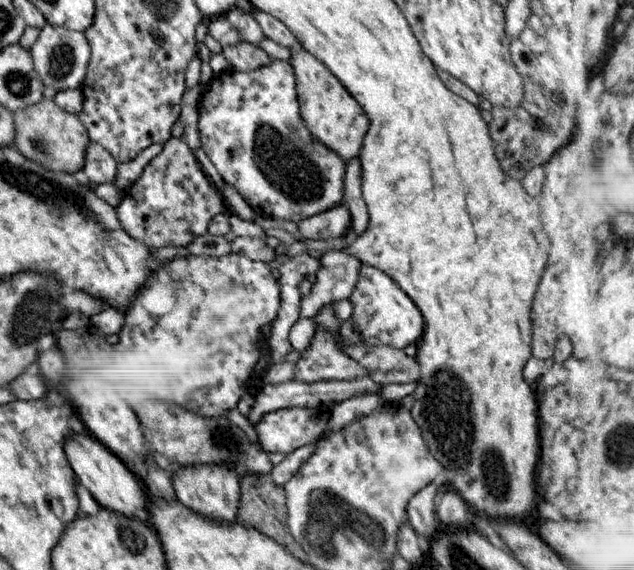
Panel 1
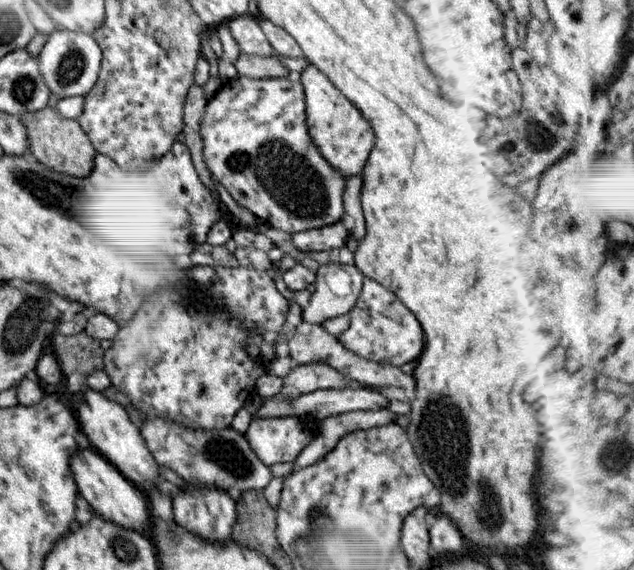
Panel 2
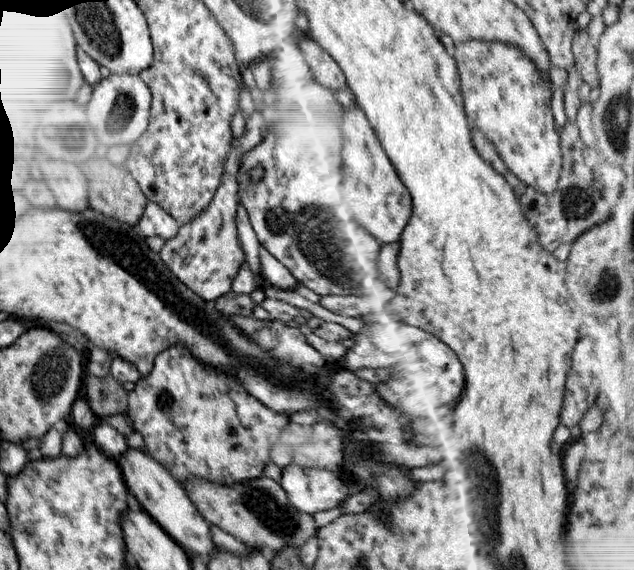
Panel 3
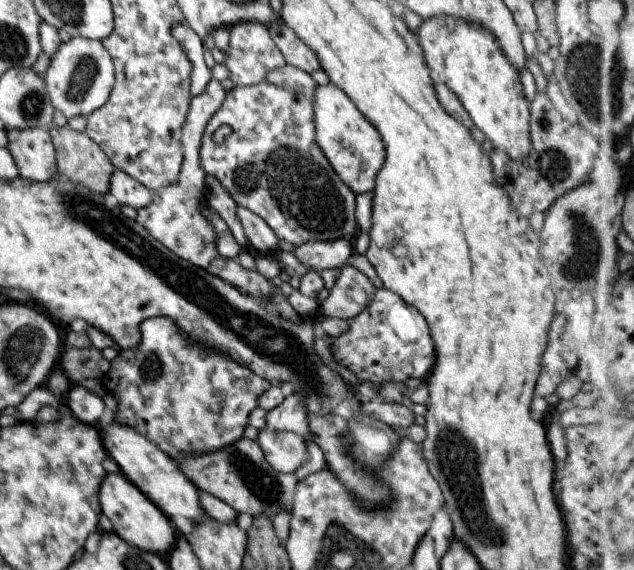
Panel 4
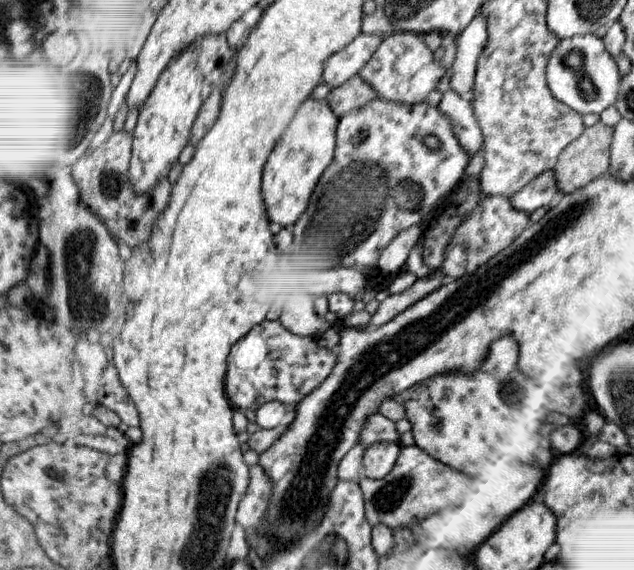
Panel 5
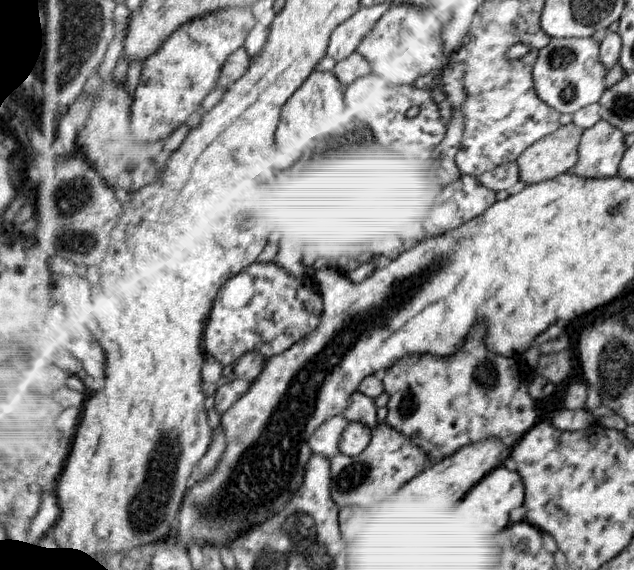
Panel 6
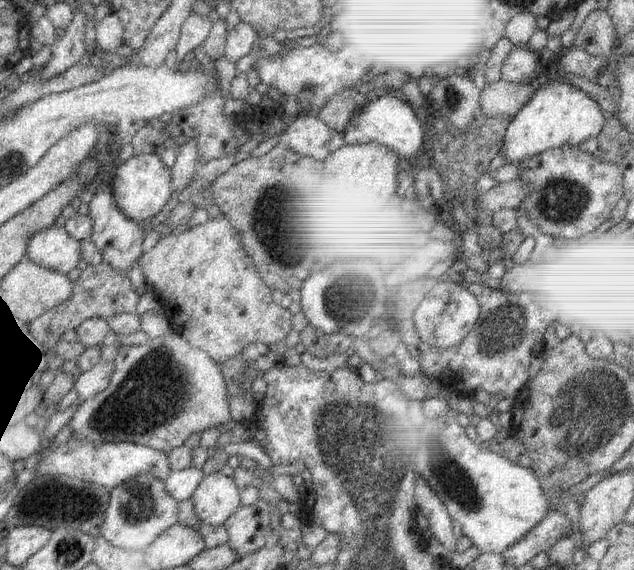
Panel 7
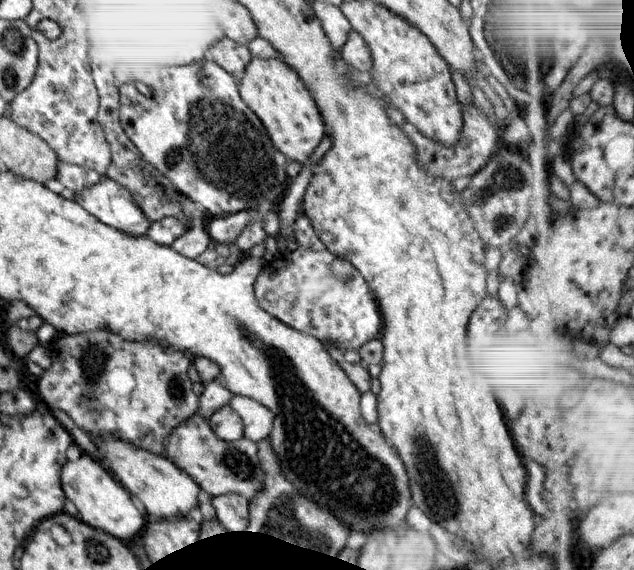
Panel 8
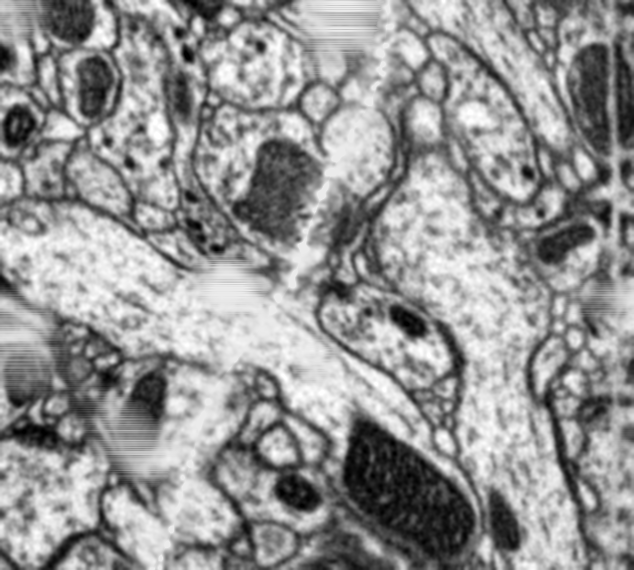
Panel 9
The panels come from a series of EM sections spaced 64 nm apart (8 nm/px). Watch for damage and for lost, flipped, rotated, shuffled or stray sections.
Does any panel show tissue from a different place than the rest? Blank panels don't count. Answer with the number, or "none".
7

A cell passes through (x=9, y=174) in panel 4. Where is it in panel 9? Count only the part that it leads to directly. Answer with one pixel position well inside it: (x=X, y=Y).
(x=0, y=182)

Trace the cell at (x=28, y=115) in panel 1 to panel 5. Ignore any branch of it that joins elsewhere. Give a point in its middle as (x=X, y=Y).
(x=589, y=157)

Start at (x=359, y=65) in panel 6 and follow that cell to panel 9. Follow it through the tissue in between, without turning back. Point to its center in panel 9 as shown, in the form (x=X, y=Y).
(x=317, y=101)

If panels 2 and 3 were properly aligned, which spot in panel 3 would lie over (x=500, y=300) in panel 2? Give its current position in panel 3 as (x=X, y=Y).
(x=534, y=341)

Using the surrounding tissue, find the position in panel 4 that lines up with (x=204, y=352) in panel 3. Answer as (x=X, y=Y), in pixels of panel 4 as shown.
(x=200, y=319)

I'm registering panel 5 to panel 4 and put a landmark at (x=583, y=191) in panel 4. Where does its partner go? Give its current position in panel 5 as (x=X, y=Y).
(x=79, y=207)

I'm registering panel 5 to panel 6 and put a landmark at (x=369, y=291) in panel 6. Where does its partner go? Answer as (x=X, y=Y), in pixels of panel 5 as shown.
(x=387, y=331)

